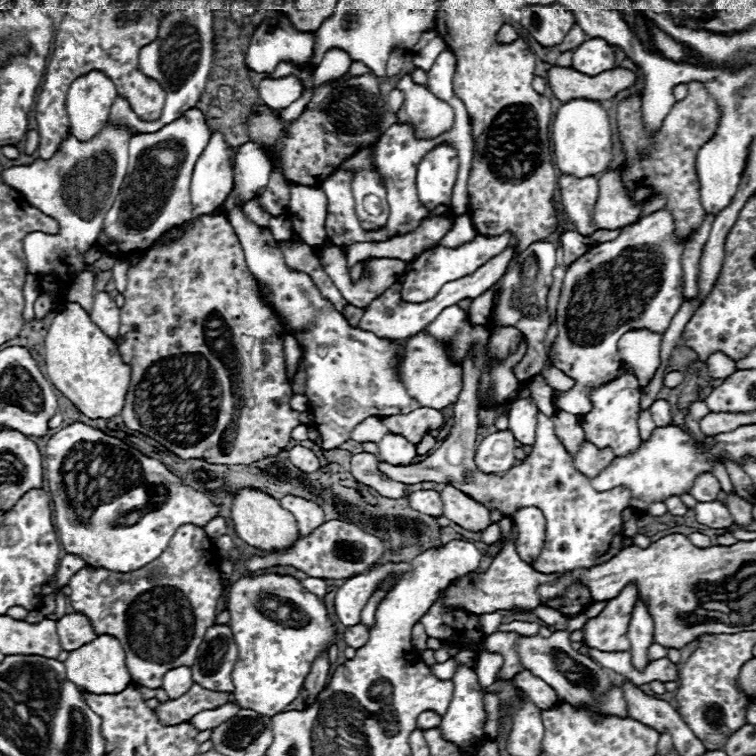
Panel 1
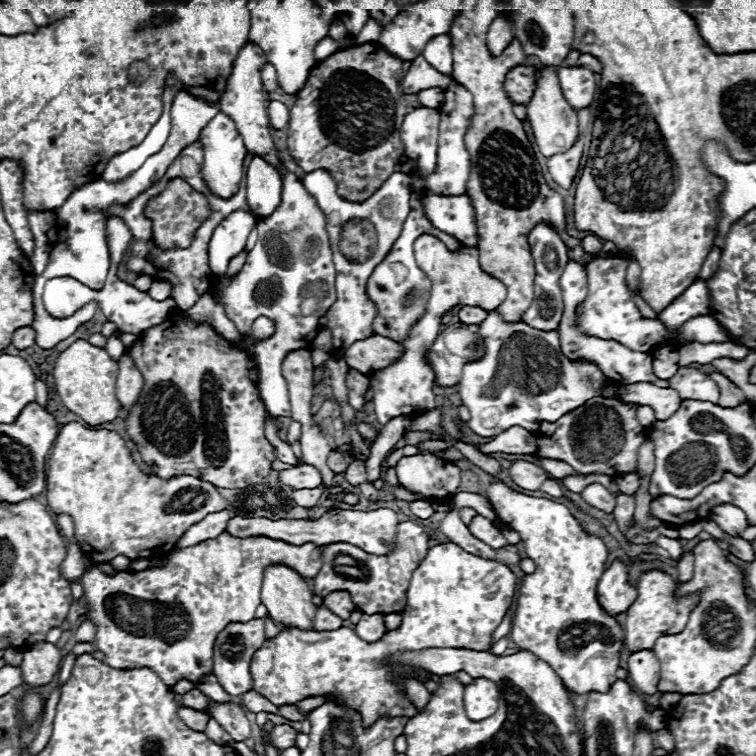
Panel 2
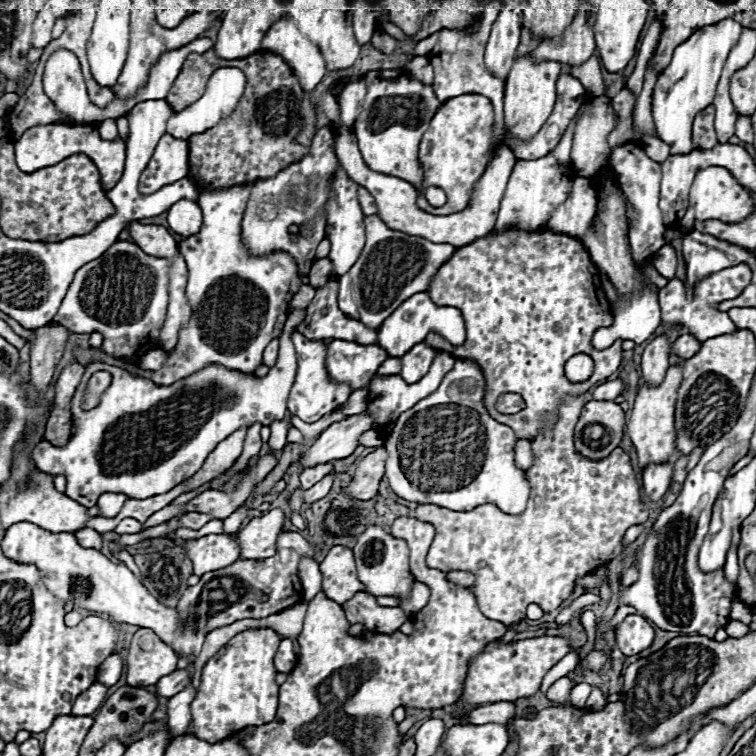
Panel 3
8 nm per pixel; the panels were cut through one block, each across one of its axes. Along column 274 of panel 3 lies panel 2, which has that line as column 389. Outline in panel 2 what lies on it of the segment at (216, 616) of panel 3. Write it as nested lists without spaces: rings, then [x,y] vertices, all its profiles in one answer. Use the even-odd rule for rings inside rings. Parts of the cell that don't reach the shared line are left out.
[[[400,522],[394,544],[396,544],[394,552],[386,556],[368,554],[362,548],[346,542],[328,544],[322,552],[322,568],[312,578],[314,594],[324,598],[336,590],[348,590],[352,594],[356,608],[366,614],[402,612],[406,606],[410,578],[414,570],[420,566],[420,562],[424,560],[430,546],[428,546],[428,534],[416,522]]]

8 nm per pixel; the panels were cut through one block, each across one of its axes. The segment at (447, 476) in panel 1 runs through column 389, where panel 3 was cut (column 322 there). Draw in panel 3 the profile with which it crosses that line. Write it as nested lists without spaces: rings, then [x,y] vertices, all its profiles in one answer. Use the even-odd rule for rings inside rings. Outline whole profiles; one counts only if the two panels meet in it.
[[[330,462],[326,464],[316,464],[316,466],[310,466],[310,468],[304,468],[302,474],[300,474],[300,482],[302,482],[302,488],[308,490],[312,488],[316,482],[320,482],[326,474],[330,474],[334,470],[334,466]]]

